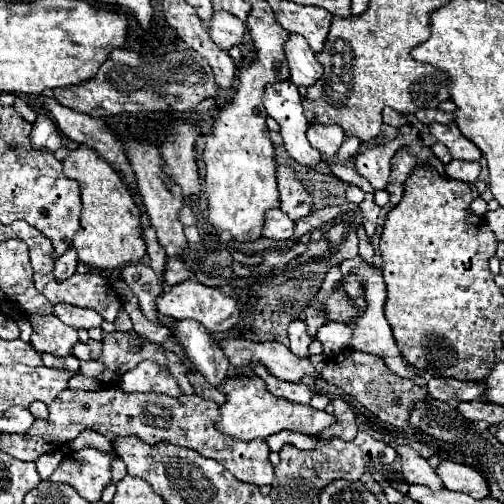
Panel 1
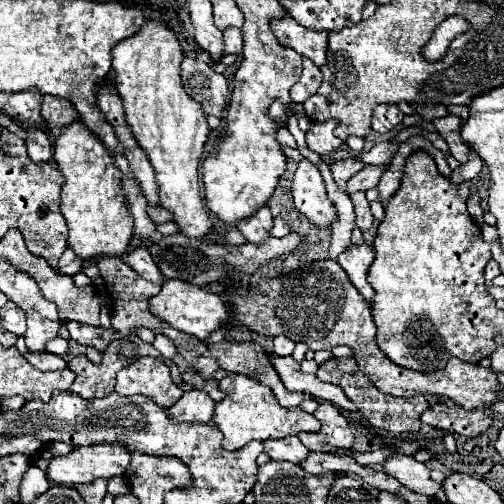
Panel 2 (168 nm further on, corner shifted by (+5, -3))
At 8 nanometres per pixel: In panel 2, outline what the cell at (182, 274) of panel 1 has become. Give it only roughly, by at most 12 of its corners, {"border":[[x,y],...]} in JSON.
{"border":[[146,247],[120,257],[146,281],[162,283],[162,273]]}

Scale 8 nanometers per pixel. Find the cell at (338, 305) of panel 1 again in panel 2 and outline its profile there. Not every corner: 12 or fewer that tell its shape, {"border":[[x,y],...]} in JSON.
{"border":[[322,259],[232,291],[236,317],[310,351],[346,345],[376,389],[480,409],[492,369],[398,367],[370,305]]}

